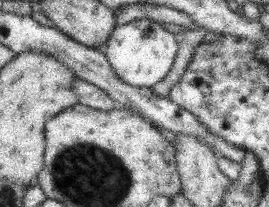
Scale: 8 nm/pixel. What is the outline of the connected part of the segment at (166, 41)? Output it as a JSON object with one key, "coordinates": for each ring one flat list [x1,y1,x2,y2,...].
{"coordinates":[[136,19,116,25,108,35,101,52,107,58,115,77,131,87,151,88,169,73,179,39,150,19]]}

